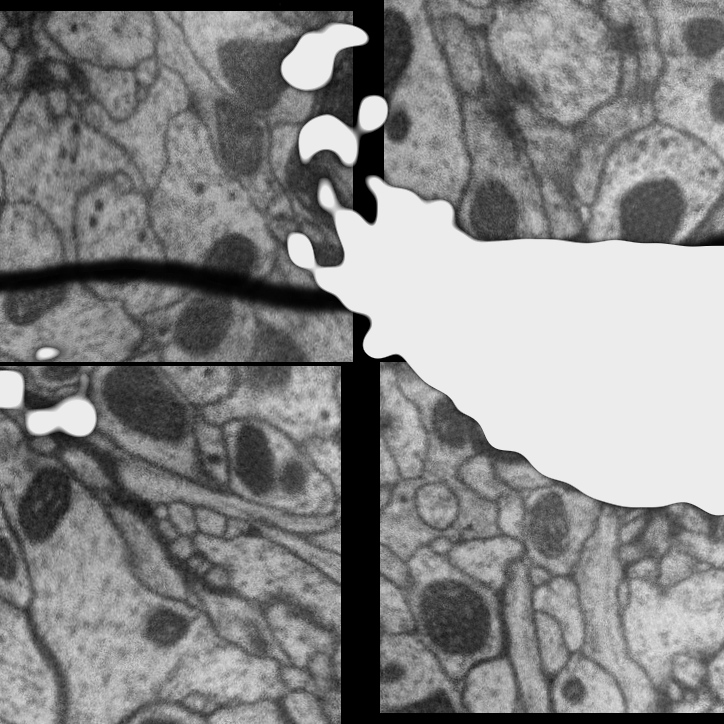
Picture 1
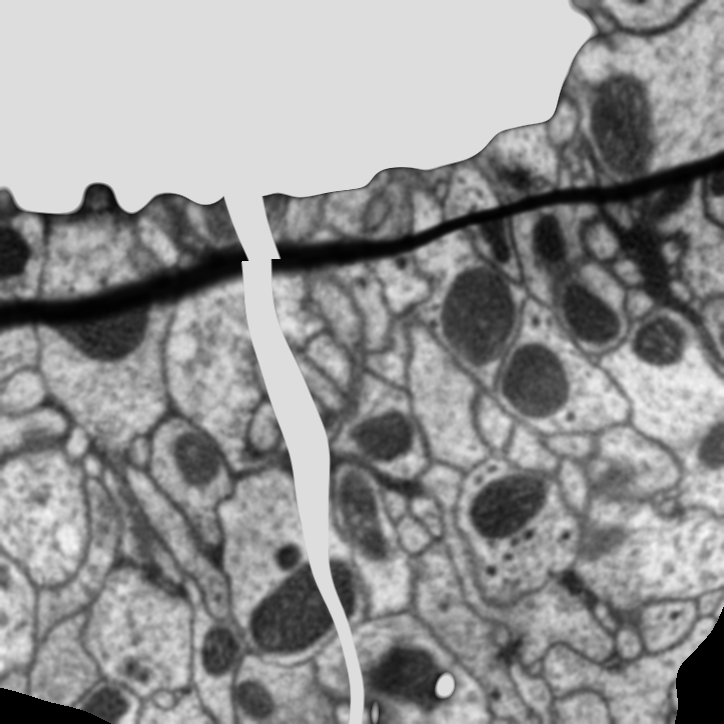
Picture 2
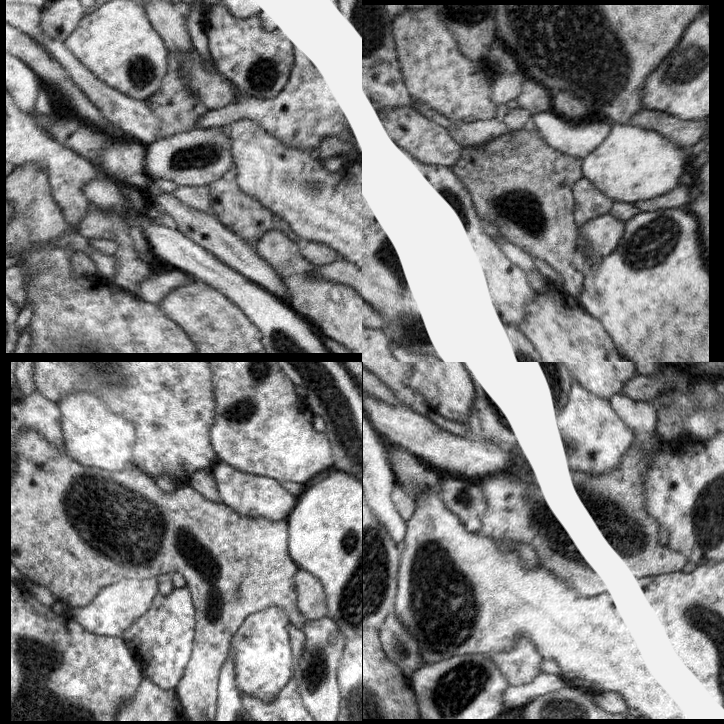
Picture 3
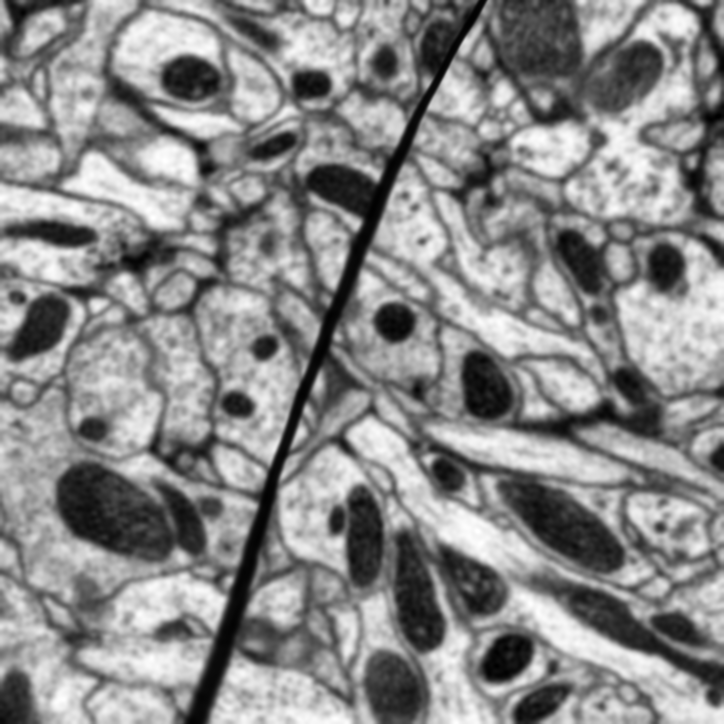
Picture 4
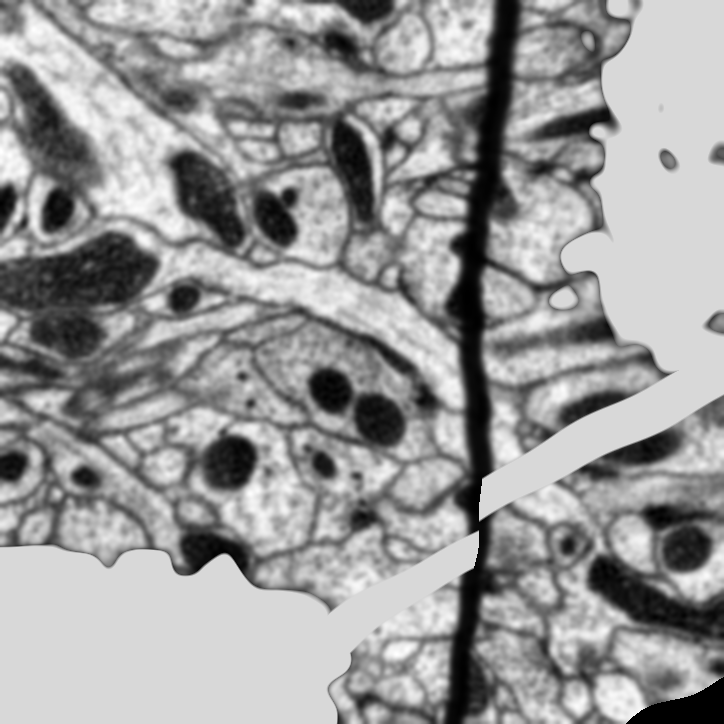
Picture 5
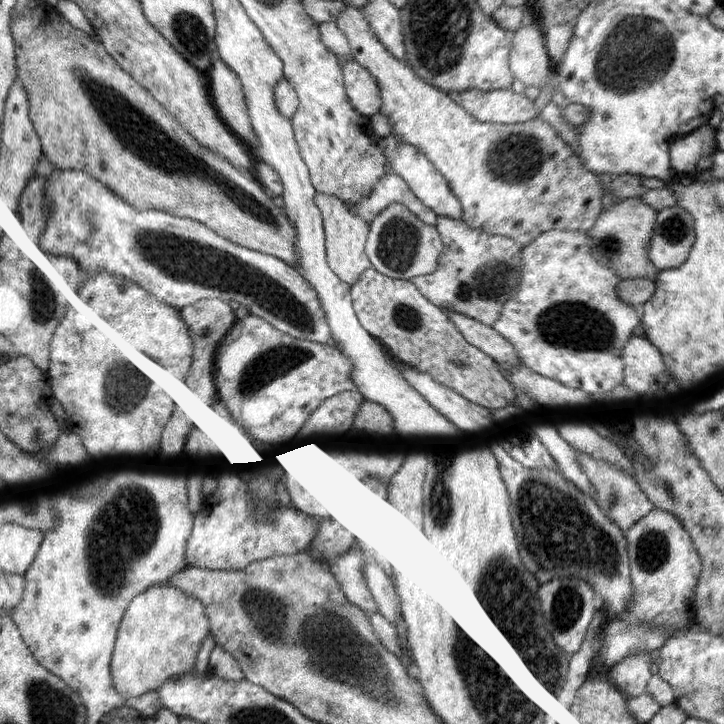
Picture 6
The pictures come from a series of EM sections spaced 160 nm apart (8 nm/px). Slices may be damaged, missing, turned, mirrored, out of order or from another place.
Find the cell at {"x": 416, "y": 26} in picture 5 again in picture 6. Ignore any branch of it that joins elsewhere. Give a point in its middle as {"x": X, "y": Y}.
{"x": 160, "y": 638}

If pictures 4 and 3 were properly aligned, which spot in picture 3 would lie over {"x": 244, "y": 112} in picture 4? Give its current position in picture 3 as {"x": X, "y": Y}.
{"x": 190, "y": 107}

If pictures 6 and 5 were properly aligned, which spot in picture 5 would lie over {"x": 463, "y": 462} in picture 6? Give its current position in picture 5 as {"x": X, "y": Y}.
{"x": 219, "y": 235}

